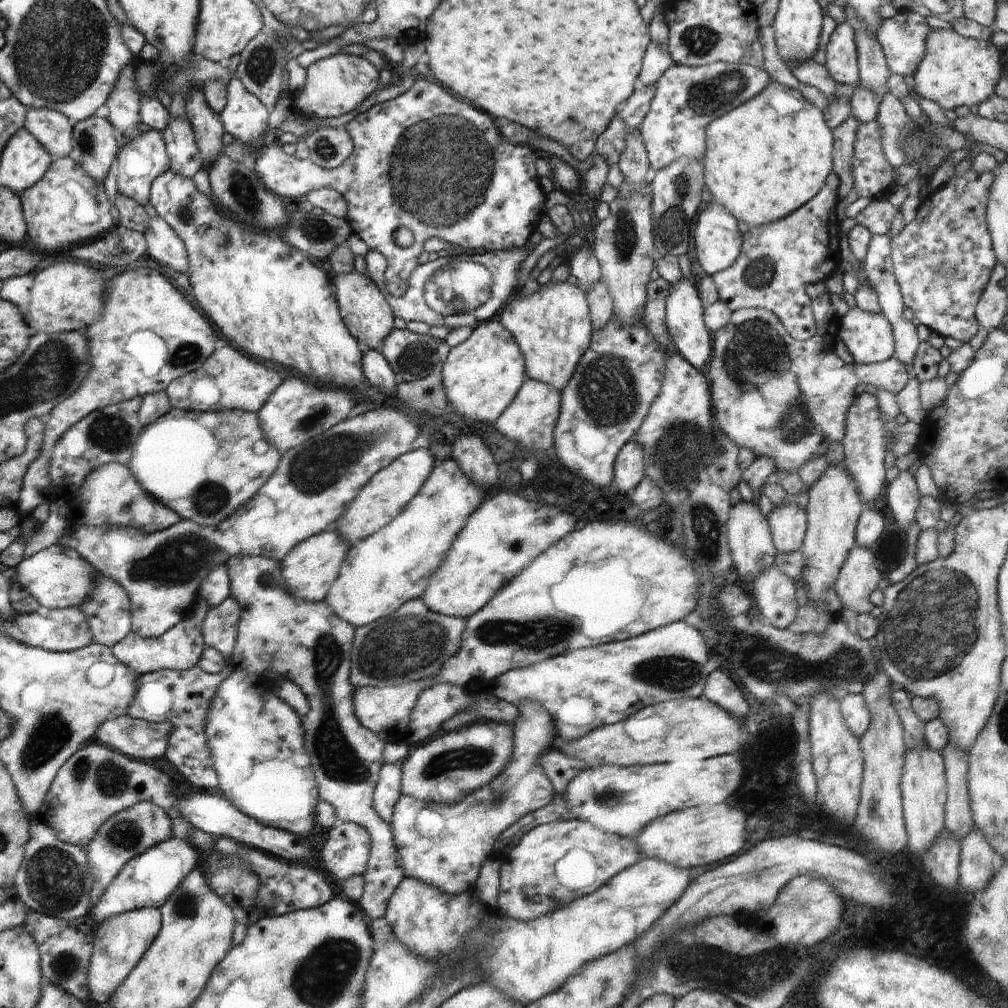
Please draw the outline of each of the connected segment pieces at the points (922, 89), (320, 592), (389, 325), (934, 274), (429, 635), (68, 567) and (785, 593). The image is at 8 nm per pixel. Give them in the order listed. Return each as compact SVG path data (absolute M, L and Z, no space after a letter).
M931 29L930 34L926 36L926 54L913 74L915 85L912 93L935 102L942 110L956 110L960 106L972 108L994 94L994 87L1001 79L1000 76L1002 76L1000 50L990 39L974 40L960 36L954 30Z
M333 527L294 546L279 562L283 584L289 594L314 603L325 601L331 585L338 579L340 566L346 559L349 548L350 544L344 541Z
M353 271L344 275L332 275L332 290L340 317L350 335L360 344L364 352L379 350L383 341L394 330L394 316L388 302L366 275Z
M972 167L960 176L954 175L946 184L938 187L936 192L929 193L921 201L916 218L904 225L904 230L898 236L891 237L894 276L904 306L912 308L914 312L914 321L928 326L931 332L942 337L950 336L963 343L969 343L980 328L976 320L976 303L997 264L986 222L986 207L994 179L995 171L974 172Z
M421 599L402 604L391 615L355 628L350 683L355 687L404 685L430 679L459 650L465 620L431 612Z
M59 543L30 556L30 558L24 558L13 568L13 573L11 574L10 584L16 582L40 606L48 609L82 605L89 593L93 591L96 578L96 569L88 561L80 557L73 549L61 546Z
M774 564L765 569L750 591L761 618L778 629L788 629L798 613L795 580Z

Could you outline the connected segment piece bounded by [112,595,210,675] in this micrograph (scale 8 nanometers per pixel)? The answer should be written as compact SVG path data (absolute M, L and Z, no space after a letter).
M197 595L191 604L188 614L165 634L162 634L159 638L146 639L137 635L134 636L134 634L130 632L127 636L124 636L120 642L113 645L113 656L136 675L165 669L172 671L194 669L200 664L200 660L202 660L202 656L207 648L203 642L201 627L209 608L209 605L201 596Z

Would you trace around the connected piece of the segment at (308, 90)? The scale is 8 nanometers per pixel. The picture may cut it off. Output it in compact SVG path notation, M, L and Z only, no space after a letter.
M334 54L313 63L307 70L305 86L294 100L297 115L304 119L312 117L338 118L359 107L380 84L378 70L364 57Z

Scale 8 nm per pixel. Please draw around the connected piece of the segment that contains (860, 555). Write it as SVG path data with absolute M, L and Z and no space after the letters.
M855 546L850 552L846 563L841 567L835 583L835 592L843 609L851 610L860 615L870 613L875 606L870 603L870 595L879 588L881 572L877 568L876 558L872 547Z

